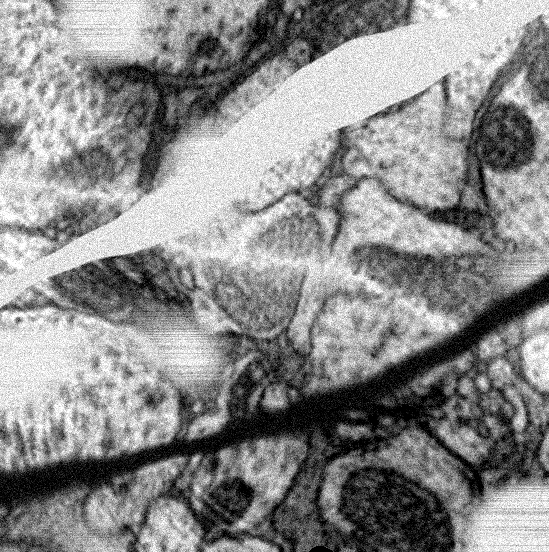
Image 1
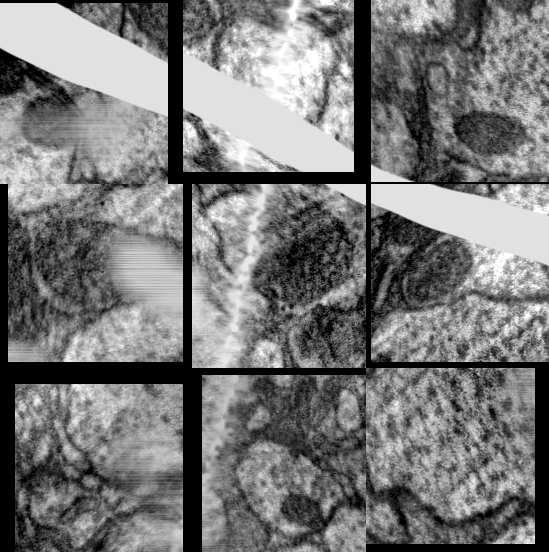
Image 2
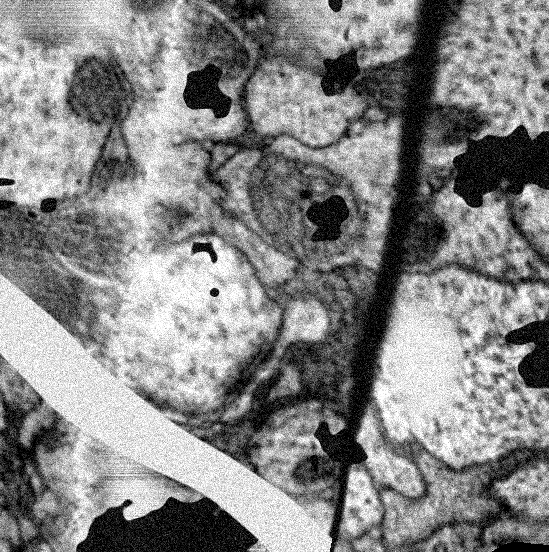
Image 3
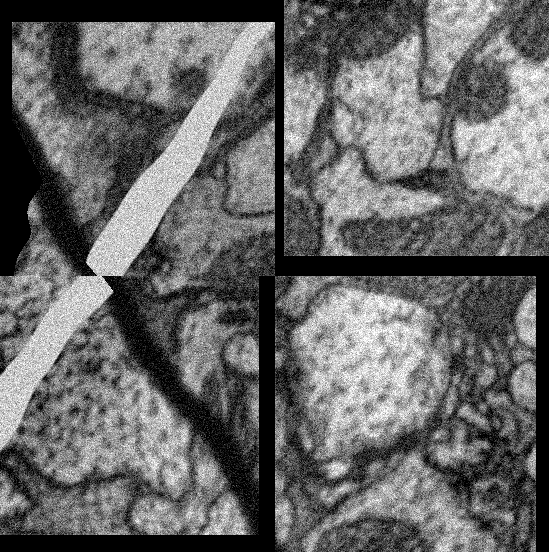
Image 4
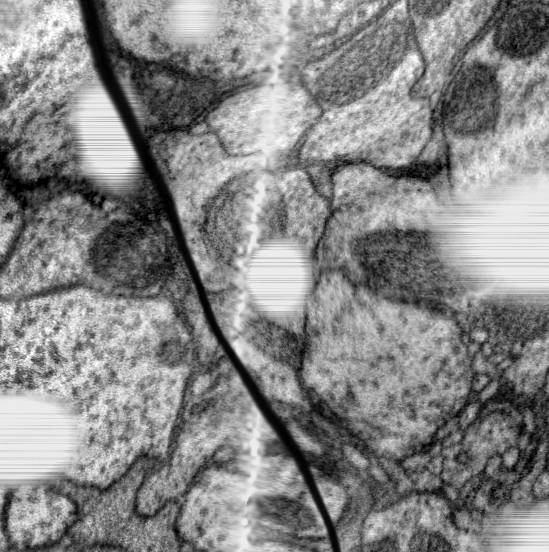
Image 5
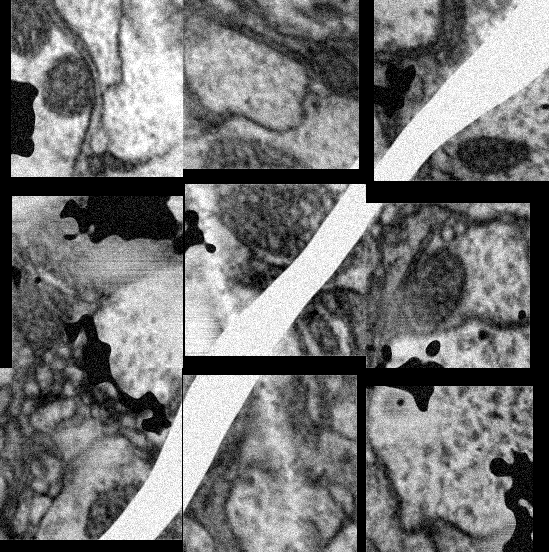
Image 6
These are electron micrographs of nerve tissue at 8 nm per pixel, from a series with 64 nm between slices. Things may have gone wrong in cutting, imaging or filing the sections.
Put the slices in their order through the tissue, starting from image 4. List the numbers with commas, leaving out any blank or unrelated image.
4, 1, 6, 2, 3, 5

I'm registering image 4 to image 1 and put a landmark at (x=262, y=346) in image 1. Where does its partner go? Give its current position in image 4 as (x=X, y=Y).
(x=232, y=302)

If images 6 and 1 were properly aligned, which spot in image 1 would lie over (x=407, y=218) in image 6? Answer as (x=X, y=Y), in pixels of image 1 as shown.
(x=109, y=211)

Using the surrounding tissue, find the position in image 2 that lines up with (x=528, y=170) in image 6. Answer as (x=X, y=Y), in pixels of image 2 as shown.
(x=534, y=152)

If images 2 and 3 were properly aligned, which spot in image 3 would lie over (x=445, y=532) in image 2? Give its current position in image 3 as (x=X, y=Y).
(x=460, y=480)

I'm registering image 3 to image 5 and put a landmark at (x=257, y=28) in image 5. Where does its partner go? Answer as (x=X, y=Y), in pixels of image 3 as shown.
(x=328, y=14)

